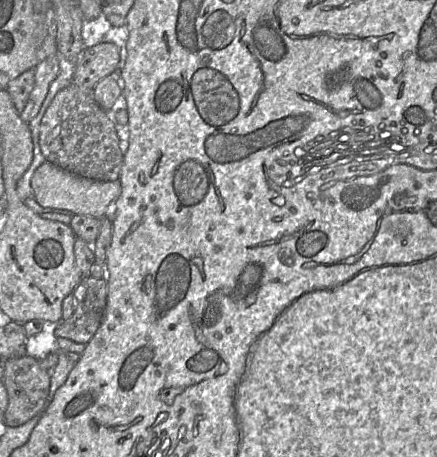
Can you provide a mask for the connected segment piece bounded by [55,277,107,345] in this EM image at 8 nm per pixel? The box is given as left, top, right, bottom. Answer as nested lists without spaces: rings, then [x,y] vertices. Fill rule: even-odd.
[[[82,278],[73,291],[76,309],[72,317],[62,320],[55,330],[59,338],[87,345],[99,328],[107,303],[107,280]]]

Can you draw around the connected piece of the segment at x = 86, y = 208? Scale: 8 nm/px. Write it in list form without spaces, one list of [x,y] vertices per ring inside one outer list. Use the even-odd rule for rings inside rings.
[[[44,162],[33,174],[31,180],[33,198],[45,208],[63,209],[76,215],[102,218],[106,211],[113,208],[121,194],[121,183],[115,181],[98,181],[87,179],[60,167]]]

